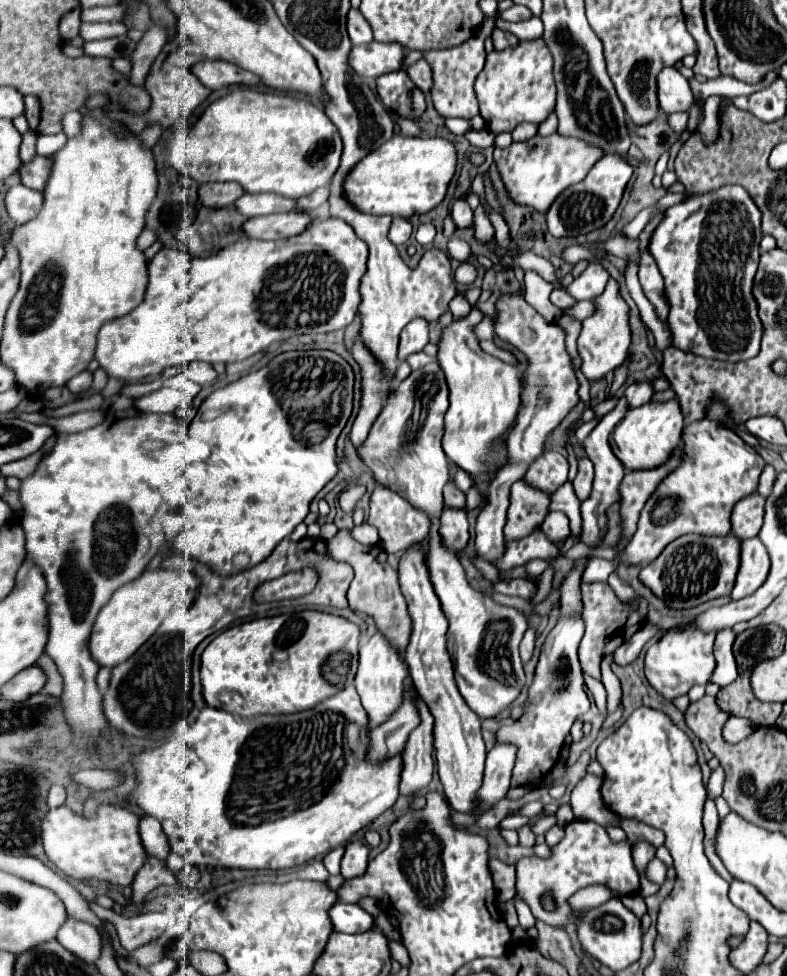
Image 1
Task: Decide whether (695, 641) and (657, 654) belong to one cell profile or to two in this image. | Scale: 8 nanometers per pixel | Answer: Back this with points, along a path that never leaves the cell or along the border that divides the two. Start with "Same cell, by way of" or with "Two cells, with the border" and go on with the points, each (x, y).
Same cell, by way of (678, 650)

